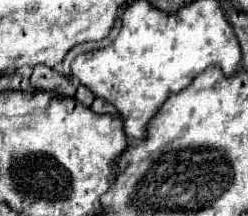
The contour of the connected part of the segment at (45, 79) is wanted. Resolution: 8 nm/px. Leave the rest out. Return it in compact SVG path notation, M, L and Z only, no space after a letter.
M43 65L33 67L31 85L33 85L33 89L41 89L41 91L75 93L73 83L71 83L65 75L61 75L59 71L55 71L55 69L51 69L51 67L43 67Z

